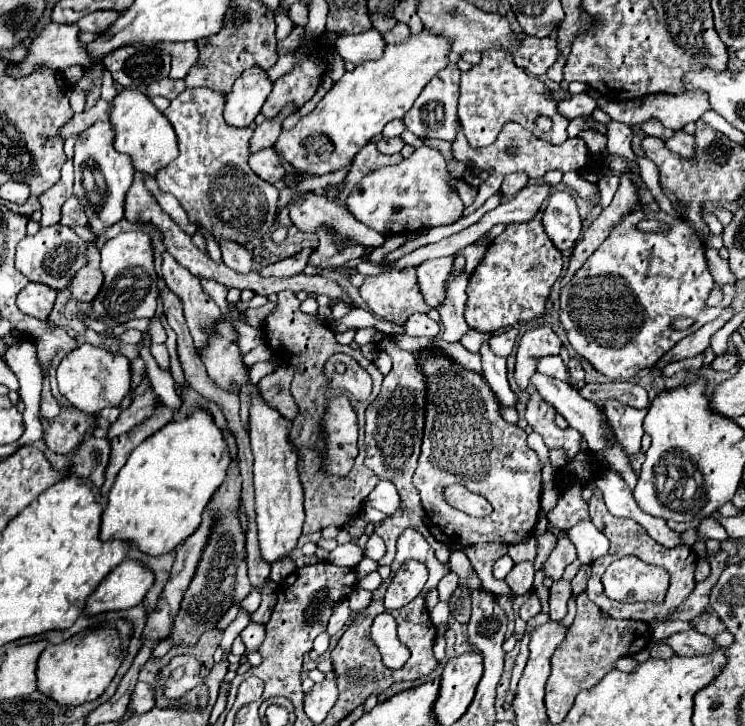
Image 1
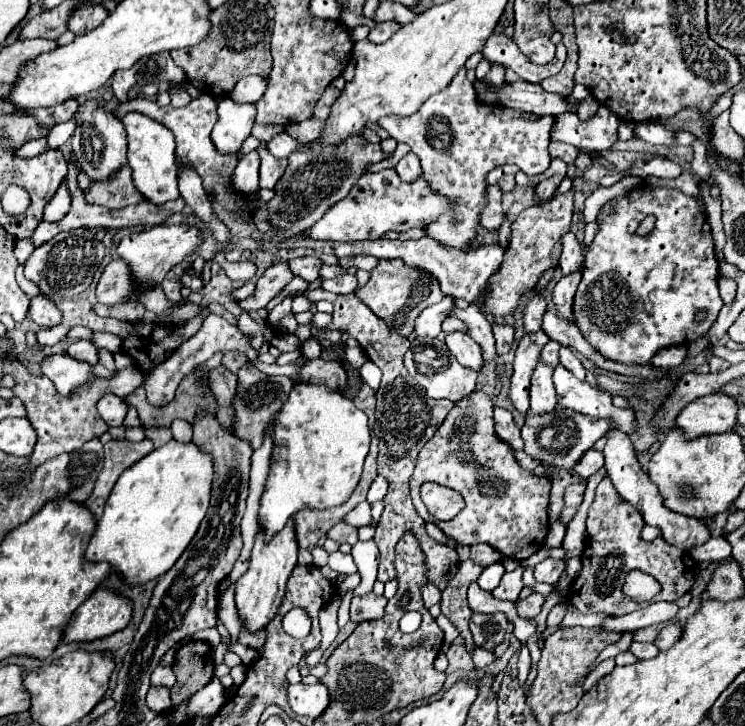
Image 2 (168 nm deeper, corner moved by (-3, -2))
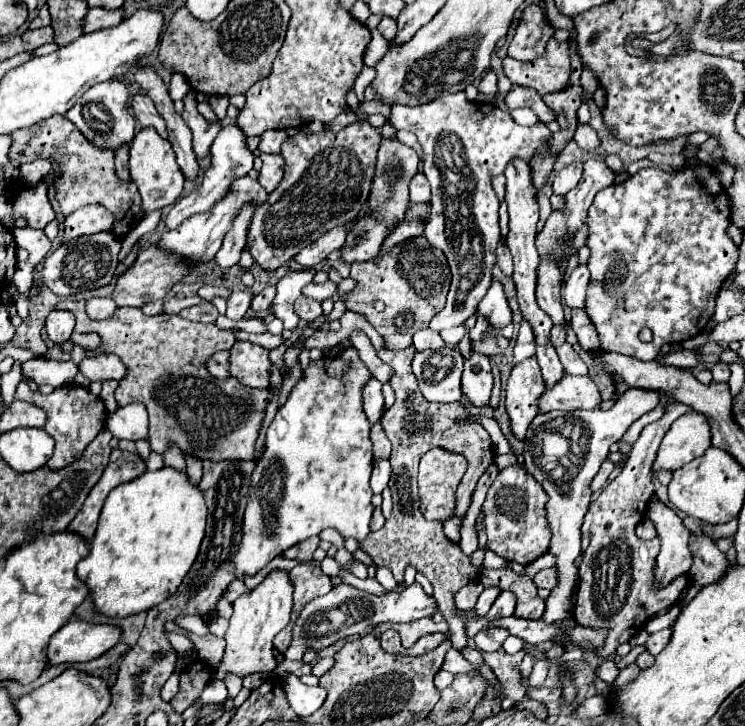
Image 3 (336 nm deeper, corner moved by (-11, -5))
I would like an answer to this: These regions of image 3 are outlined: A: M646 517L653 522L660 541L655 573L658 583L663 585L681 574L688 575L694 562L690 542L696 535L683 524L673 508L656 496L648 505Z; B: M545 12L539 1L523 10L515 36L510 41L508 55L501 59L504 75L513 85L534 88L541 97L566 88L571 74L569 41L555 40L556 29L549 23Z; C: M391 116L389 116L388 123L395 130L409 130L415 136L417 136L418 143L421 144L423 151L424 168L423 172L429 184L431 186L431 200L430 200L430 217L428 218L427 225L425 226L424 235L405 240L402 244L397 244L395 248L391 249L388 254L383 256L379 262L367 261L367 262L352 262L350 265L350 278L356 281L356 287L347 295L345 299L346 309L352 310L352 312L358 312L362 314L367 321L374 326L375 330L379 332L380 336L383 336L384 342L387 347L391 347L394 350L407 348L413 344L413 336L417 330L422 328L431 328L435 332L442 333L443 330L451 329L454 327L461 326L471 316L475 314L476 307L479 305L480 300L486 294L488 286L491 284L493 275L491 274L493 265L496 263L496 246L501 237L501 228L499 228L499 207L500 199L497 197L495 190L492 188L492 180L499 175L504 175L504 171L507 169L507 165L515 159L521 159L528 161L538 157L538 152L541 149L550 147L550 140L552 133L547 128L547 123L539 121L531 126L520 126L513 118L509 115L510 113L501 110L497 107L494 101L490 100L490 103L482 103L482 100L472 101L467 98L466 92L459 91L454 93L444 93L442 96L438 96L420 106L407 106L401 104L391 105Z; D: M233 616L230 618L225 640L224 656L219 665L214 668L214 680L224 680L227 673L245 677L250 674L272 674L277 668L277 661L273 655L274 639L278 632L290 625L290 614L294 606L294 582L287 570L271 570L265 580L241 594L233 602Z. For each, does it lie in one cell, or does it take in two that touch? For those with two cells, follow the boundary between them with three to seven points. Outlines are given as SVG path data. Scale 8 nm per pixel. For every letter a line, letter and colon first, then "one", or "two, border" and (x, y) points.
A: one
B: two, border (553, 38), (546, 44), (545, 51), (540, 57), (523, 61), (507, 55)
C: two, border (424, 235), (444, 255), (451, 277), (444, 305), (429, 321), (428, 327)
D: one

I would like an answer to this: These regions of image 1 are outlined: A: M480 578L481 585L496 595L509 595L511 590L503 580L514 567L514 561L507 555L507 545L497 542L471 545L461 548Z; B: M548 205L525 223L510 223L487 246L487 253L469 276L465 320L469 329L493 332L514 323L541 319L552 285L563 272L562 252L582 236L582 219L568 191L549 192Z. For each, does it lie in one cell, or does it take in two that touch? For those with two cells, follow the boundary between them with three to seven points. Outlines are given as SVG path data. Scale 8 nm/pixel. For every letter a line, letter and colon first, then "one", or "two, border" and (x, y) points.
A: two, border (506, 554), (500, 556), (492, 566), (492, 574), (502, 580)
B: two, border (543, 211), (541, 223), (545, 234), (561, 252)

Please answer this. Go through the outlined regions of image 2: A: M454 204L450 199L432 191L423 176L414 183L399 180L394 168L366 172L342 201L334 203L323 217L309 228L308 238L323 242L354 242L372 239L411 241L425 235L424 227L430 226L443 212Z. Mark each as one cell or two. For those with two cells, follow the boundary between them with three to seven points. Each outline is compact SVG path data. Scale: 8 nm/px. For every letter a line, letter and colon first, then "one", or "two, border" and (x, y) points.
A: two, border (423, 228), (412, 226), (403, 231), (389, 230), (380, 237)

